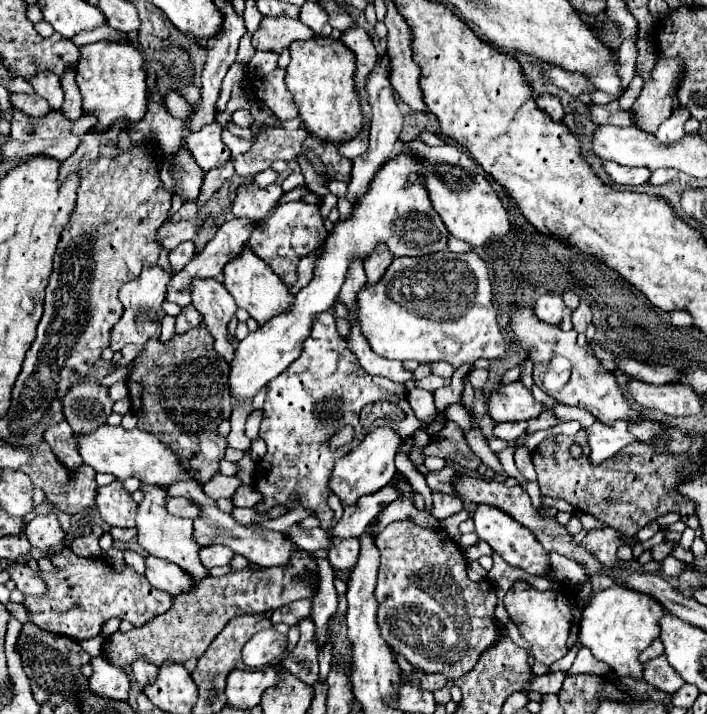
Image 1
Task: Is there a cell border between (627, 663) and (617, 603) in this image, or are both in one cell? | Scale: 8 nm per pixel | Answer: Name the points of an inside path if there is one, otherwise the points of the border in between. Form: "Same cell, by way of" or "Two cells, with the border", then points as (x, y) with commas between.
Same cell, by way of (622, 633)

